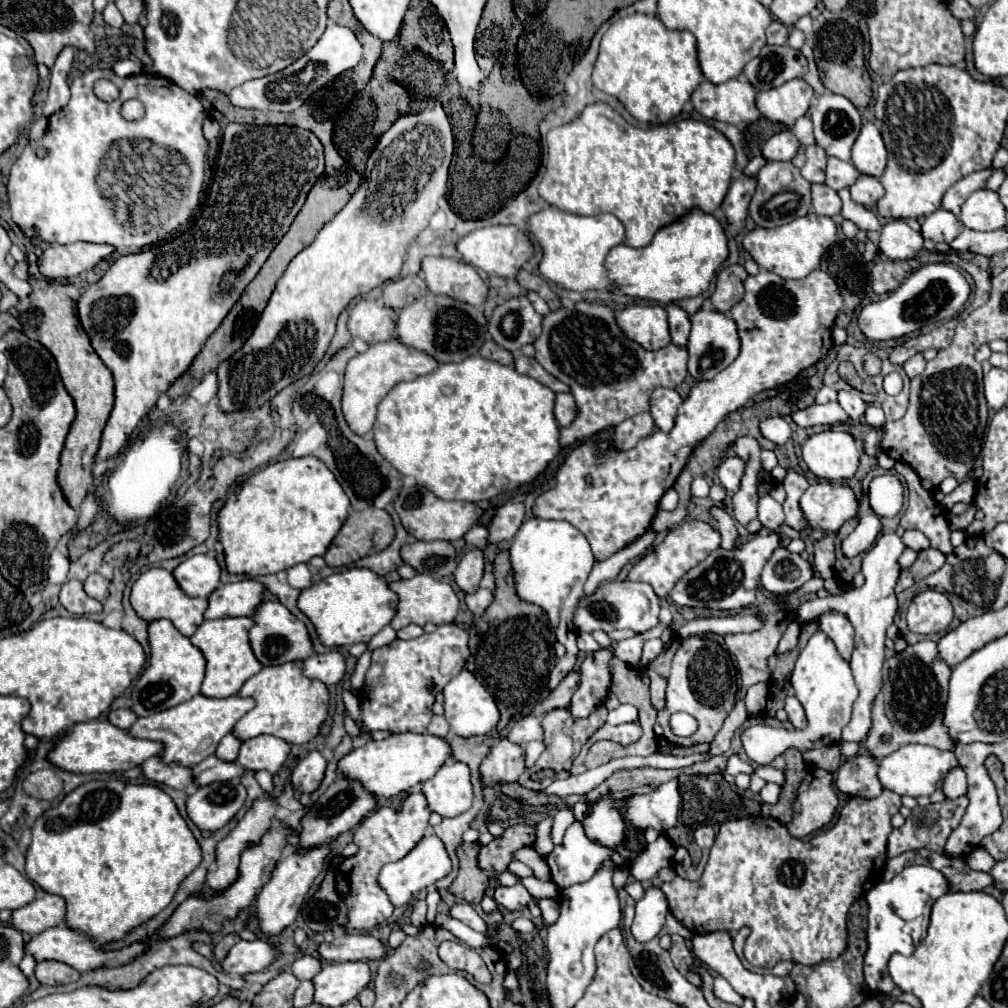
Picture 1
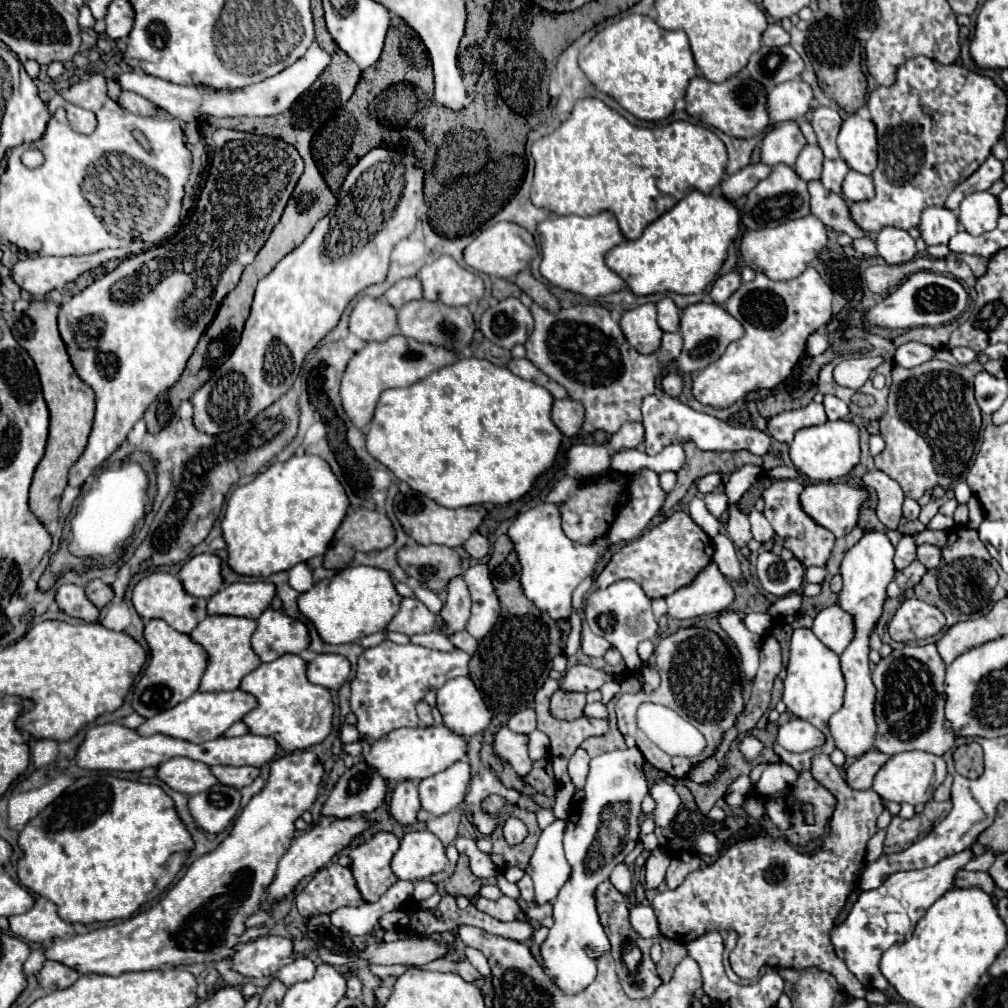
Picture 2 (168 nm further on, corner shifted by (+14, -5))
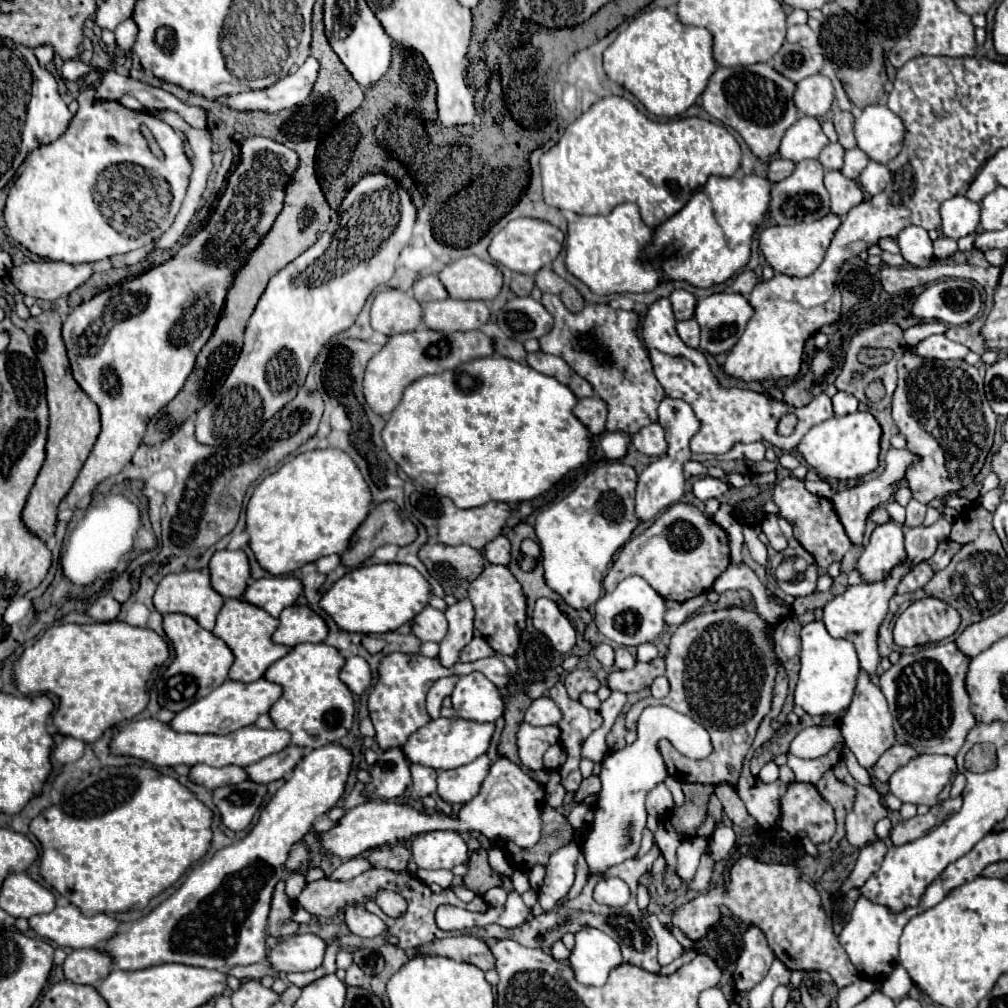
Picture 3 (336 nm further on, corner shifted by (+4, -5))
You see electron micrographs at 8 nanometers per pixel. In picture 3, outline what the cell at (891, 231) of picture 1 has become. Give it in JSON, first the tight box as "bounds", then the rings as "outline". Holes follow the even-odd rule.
{"bounds":[898,226,934,266],"outline":[[[906,226],[898,234],[898,244],[902,250],[902,256],[912,266],[928,266],[934,262],[934,250],[932,240],[928,232],[920,226]]]}

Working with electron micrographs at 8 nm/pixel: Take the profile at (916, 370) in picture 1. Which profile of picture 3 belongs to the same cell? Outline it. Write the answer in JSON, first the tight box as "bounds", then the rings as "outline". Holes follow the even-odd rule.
{"bounds":[914,336,968,360],"outline":[[[930,336],[914,346],[914,352],[924,358],[940,358],[940,360],[962,360],[968,354],[968,348],[948,340],[946,336]]]}

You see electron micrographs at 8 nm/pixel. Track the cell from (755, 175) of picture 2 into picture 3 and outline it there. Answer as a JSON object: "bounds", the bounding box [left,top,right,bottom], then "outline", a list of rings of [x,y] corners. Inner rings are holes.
{"bounds":[768,158,794,182],"outline":[[[780,158],[780,160],[774,160],[770,166],[768,166],[768,178],[772,180],[772,182],[780,182],[780,180],[784,180],[784,178],[788,178],[792,172],[794,172],[794,162],[792,160],[784,160],[784,158]]]}

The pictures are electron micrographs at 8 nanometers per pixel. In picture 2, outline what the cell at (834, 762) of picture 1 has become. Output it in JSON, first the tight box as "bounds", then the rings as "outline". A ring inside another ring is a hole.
{"bounds":[652,754,884,998],"outline":[[[816,754],[812,758],[810,772],[814,780],[828,788],[836,798],[836,808],[830,818],[830,832],[818,850],[806,854],[796,850],[786,840],[772,836],[740,840],[732,844],[722,856],[718,856],[712,864],[704,864],[704,868],[690,872],[678,888],[656,892],[656,896],[652,898],[652,908],[658,916],[660,932],[670,940],[678,940],[680,944],[702,936],[702,926],[706,932],[734,930],[738,934],[738,940],[734,950],[730,952],[730,966],[740,978],[756,978],[762,966],[796,970],[816,966],[836,976],[836,980],[846,988],[850,996],[864,998],[866,988],[862,988],[862,984],[854,980],[854,974],[836,956],[834,946],[830,942],[830,930],[834,926],[836,916],[844,908],[848,894],[860,886],[860,876],[866,868],[866,846],[868,840],[878,832],[876,820],[884,812],[884,800],[874,790],[852,790],[842,780],[840,768],[836,768],[826,754]]]}

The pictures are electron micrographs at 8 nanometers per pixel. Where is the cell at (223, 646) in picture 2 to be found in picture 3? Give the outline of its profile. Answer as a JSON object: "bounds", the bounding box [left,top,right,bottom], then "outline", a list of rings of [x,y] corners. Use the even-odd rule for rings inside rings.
{"bounds":[214,598,290,682],"outline":[[[232,598],[232,600],[226,600],[220,614],[218,614],[218,620],[216,620],[216,626],[214,626],[214,634],[218,638],[222,638],[230,650],[234,652],[236,660],[234,660],[234,666],[230,668],[230,678],[232,680],[238,680],[238,682],[254,682],[254,680],[260,680],[264,676],[264,672],[268,670],[270,664],[274,664],[276,660],[280,660],[282,656],[286,656],[290,652],[288,646],[284,644],[274,644],[272,642],[272,634],[276,632],[278,628],[278,620],[272,618],[266,610],[242,600],[242,598]]]}

